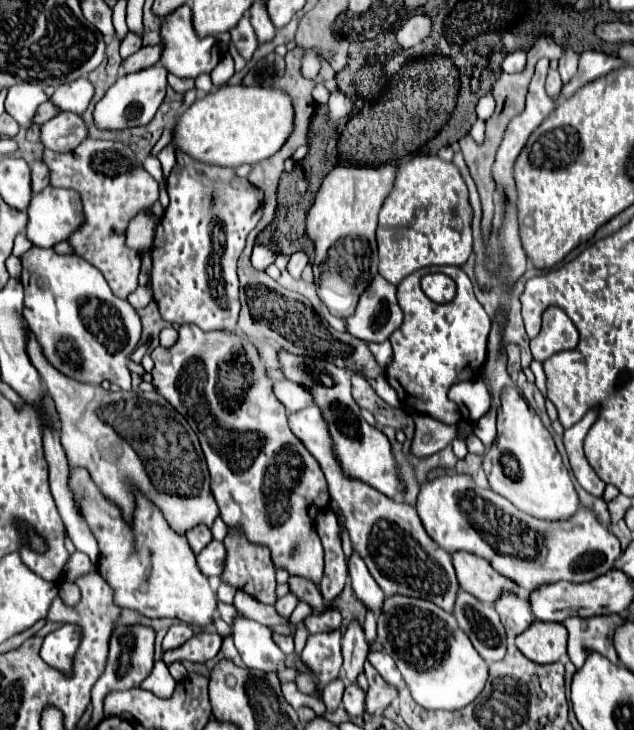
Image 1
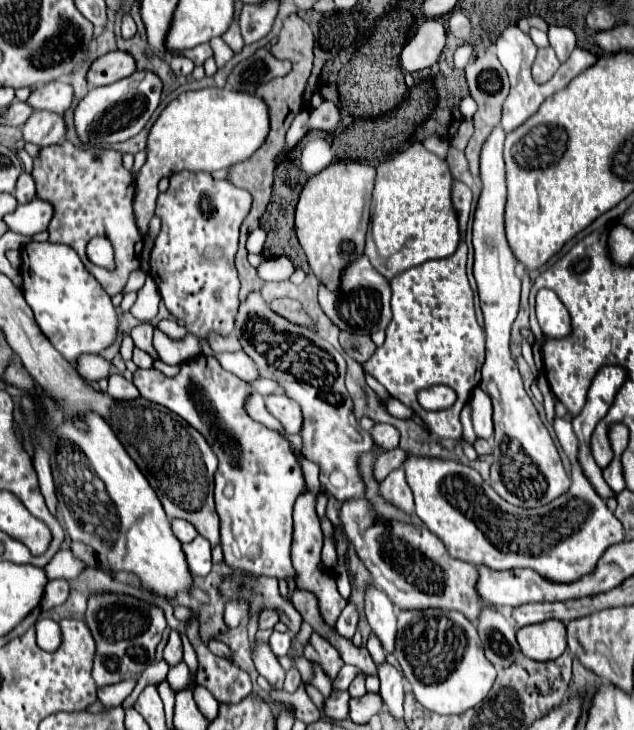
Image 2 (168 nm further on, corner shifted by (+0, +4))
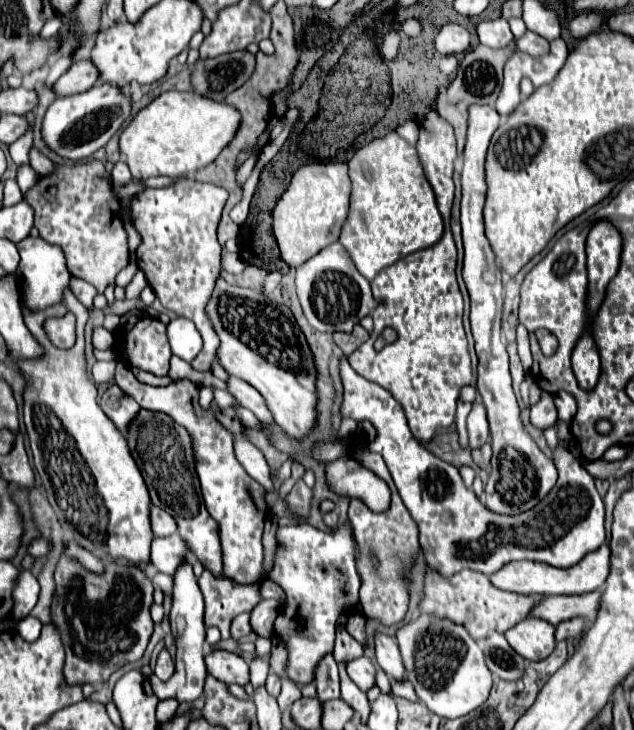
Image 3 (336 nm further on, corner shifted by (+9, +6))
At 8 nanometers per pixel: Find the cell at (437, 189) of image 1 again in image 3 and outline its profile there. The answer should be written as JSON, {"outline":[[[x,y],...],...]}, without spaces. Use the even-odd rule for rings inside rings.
{"outline":[[[391,131],[381,139],[373,139],[357,149],[347,165],[353,191],[339,243],[349,251],[351,261],[365,279],[371,281],[383,267],[441,239],[443,219],[435,195],[421,173],[415,147],[403,137]]]}

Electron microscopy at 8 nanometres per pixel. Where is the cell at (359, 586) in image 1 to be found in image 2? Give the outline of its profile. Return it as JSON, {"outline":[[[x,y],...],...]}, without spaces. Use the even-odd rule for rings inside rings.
{"outline":[[[368,585],[366,593],[364,593],[364,613],[366,613],[366,619],[372,627],[372,631],[382,641],[382,647],[386,651],[394,651],[396,613],[394,613],[394,605],[386,597],[386,593],[374,585]]]}

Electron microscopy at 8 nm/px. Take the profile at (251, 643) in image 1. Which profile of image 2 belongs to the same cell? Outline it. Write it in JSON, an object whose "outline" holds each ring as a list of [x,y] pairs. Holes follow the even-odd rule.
{"outline":[[[256,641],[254,647],[250,649],[250,653],[252,653],[252,661],[256,665],[256,671],[262,677],[266,677],[272,685],[276,685],[278,689],[282,689],[286,671],[282,669],[282,665],[278,661],[278,655],[272,651],[270,643],[268,641]]]}

